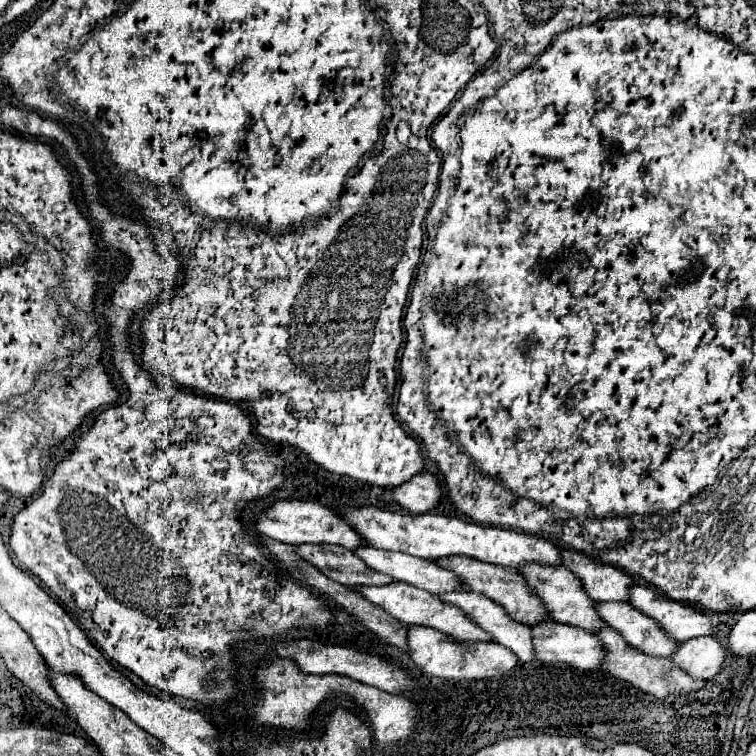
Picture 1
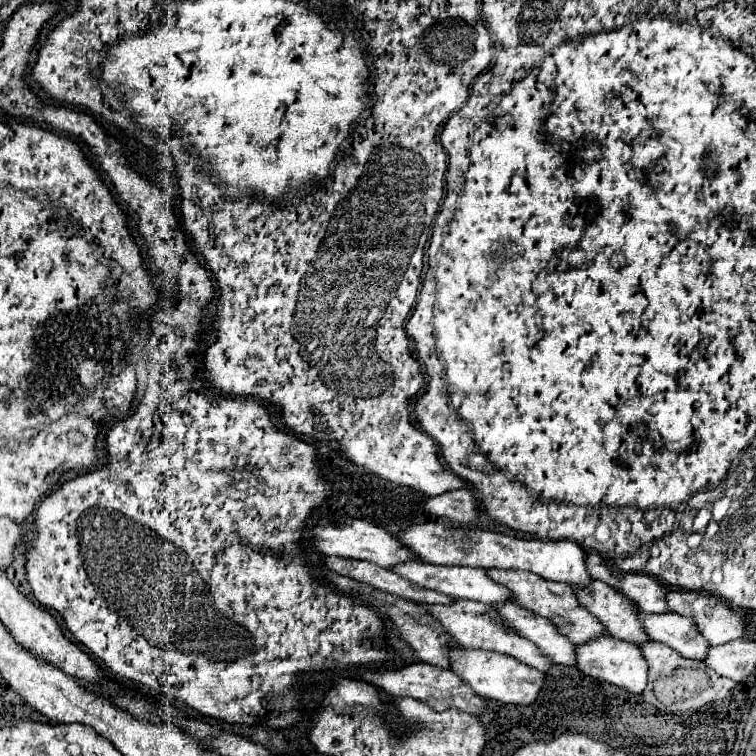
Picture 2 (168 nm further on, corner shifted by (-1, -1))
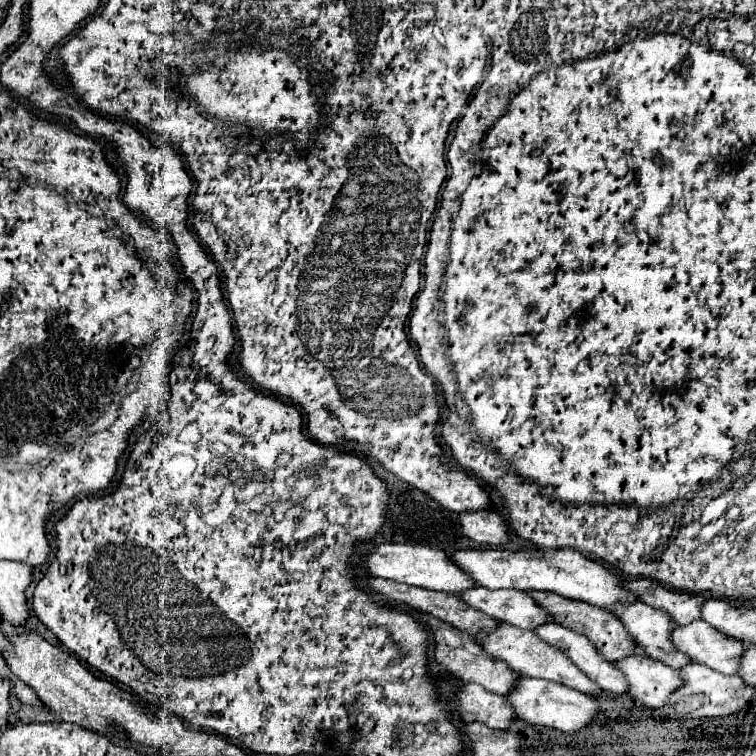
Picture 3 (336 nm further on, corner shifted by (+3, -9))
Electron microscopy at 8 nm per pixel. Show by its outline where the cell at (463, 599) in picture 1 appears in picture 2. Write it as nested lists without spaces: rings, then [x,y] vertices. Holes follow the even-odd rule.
[[[516,603],[496,605],[496,611],[504,617],[508,627],[536,643],[548,659],[562,665],[576,665],[576,643],[566,639],[550,619],[540,617]]]

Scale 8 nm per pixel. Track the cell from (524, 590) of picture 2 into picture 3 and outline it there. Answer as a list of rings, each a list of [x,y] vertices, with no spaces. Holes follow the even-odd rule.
[[[526,591],[526,593],[552,617],[552,621],[556,621],[562,627],[568,627],[572,631],[586,635],[590,639],[590,643],[596,647],[596,651],[606,661],[618,661],[618,659],[624,659],[624,657],[636,653],[634,639],[626,633],[624,625],[608,609],[586,605],[582,601],[574,601],[574,599],[568,599],[568,597],[562,597],[556,593],[546,593],[546,591]]]

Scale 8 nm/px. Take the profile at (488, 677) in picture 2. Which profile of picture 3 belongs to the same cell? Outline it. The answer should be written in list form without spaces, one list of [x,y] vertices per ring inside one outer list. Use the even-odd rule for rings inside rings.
[[[518,677],[514,683],[514,689],[504,695],[506,701],[512,705],[512,711],[518,719],[534,725],[546,725],[554,727],[566,733],[574,733],[580,727],[588,725],[596,713],[598,713],[598,703],[590,699],[584,693],[578,693],[576,689],[570,689],[562,683],[552,683],[544,679],[532,679],[532,677]]]

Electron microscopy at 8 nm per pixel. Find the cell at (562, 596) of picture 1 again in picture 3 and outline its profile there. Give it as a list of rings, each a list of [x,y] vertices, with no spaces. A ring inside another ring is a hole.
[[[634,601],[634,603],[616,603],[612,607],[612,615],[622,621],[626,631],[636,641],[640,653],[656,661],[662,661],[664,665],[674,669],[690,663],[686,655],[678,653],[670,645],[670,629],[674,629],[674,625],[670,623],[666,613],[652,609],[646,603]]]

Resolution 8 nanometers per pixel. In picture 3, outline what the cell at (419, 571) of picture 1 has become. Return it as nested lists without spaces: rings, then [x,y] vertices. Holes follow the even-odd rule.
[[[472,587],[456,597],[470,607],[490,615],[492,619],[506,621],[520,629],[534,629],[546,621],[550,621],[548,613],[544,613],[534,599],[530,599],[524,591],[518,589],[486,589]]]

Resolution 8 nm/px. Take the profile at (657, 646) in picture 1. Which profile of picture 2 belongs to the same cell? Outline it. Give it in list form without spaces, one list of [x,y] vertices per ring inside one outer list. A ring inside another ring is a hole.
[[[640,613],[640,617],[652,641],[660,641],[672,647],[682,657],[706,659],[710,643],[698,633],[694,621],[690,621],[688,617],[678,617],[676,613],[664,613],[664,615]]]

